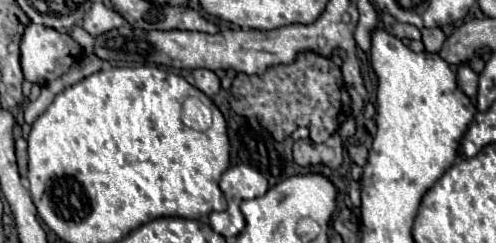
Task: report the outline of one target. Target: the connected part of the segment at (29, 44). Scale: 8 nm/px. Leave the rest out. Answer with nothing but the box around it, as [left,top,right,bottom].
[20,23,82,85]

